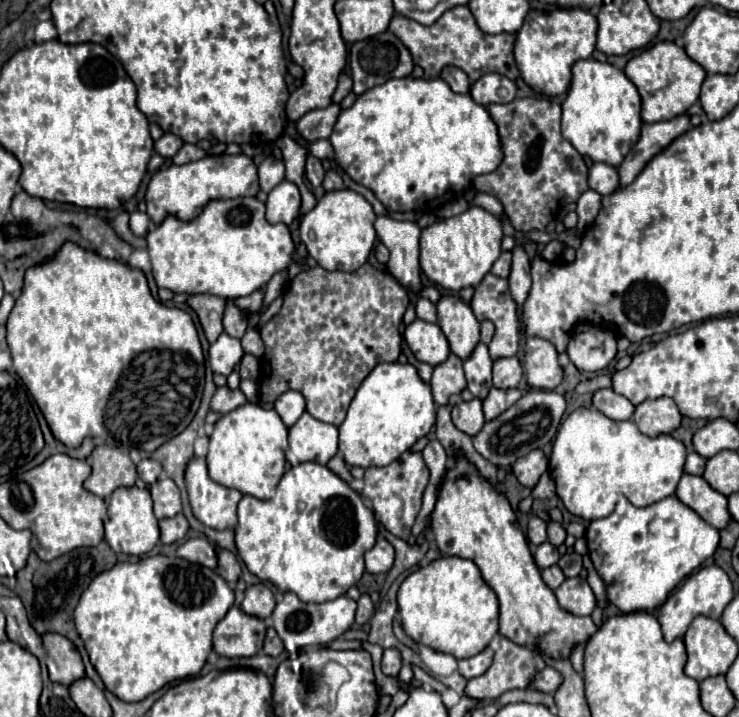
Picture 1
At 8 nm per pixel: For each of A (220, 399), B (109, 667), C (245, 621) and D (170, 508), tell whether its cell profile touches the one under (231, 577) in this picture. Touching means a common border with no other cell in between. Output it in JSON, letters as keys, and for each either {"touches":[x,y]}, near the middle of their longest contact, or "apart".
{"A":"apart","B":{"touches":[224,579]},"C":"apart","D":"apart"}

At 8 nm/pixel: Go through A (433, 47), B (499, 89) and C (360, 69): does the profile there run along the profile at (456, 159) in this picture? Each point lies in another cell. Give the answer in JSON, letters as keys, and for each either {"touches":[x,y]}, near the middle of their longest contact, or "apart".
{"A":{"touches":[430,78]},"B":{"touches":[476,101]},"C":{"touches":[383,83]}}

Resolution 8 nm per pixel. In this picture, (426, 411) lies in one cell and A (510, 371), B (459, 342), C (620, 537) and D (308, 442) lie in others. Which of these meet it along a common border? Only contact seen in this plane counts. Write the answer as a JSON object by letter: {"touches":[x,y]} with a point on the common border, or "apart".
{"A":"apart","B":"apart","C":"apart","D":{"touches":[338,439]}}

